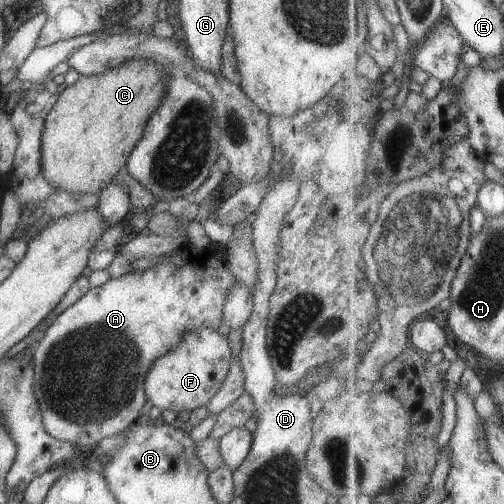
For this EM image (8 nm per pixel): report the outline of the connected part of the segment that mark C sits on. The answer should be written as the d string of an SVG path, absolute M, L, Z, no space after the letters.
M151 61L122 62L107 72L86 77L81 75L72 85L62 86L57 100L44 117L41 133L41 170L43 178L55 189L75 194L98 195L124 171L128 154L141 138L150 114L164 95L164 78L169 75Z

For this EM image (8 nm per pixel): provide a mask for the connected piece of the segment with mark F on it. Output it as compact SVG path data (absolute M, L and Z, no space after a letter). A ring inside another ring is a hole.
M211 327L191 329L180 336L180 341L160 354L147 369L143 379L143 390L148 406L161 410L193 410L206 405L222 385L228 366L230 351L227 339Z

